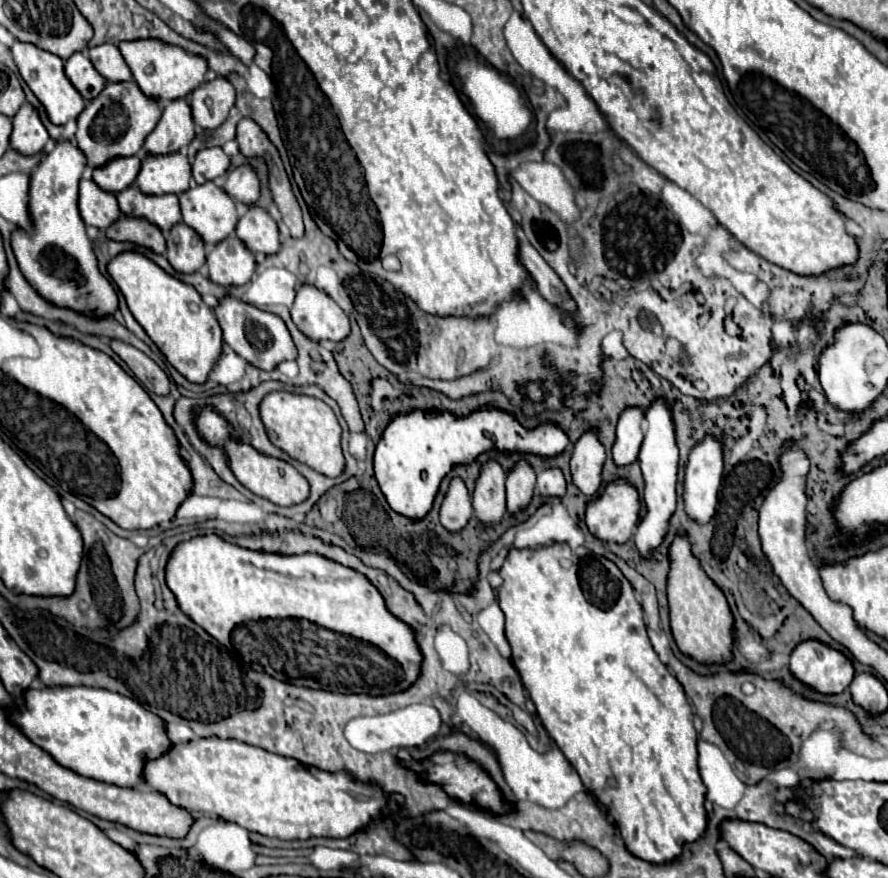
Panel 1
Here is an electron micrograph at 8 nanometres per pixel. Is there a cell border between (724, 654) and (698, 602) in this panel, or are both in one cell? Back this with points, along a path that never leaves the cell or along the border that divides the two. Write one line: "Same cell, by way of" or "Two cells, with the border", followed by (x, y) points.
Same cell, by way of (706, 629)

